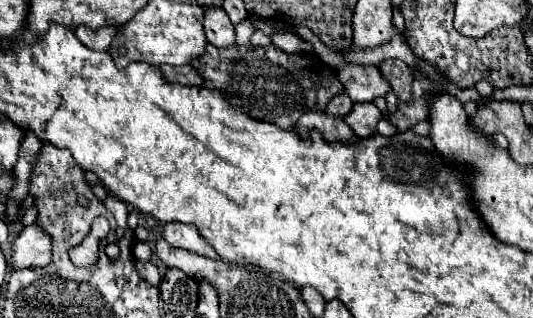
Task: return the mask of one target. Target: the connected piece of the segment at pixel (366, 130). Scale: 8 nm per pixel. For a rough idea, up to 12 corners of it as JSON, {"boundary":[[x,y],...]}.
{"boundary":[[355,104],[343,120],[359,138],[377,132],[375,104]]}

